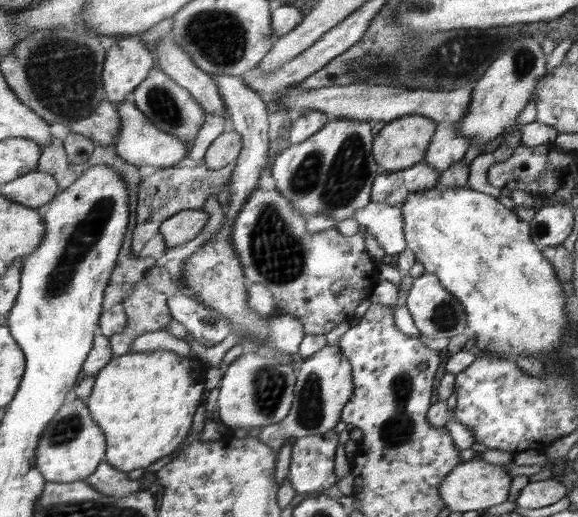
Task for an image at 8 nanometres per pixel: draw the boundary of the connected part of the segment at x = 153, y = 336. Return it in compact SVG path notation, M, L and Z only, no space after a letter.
M165 329L151 331L139 335L135 339L130 353L144 353L156 350L175 351L178 355L188 356L191 354L191 344L187 339L178 339Z

